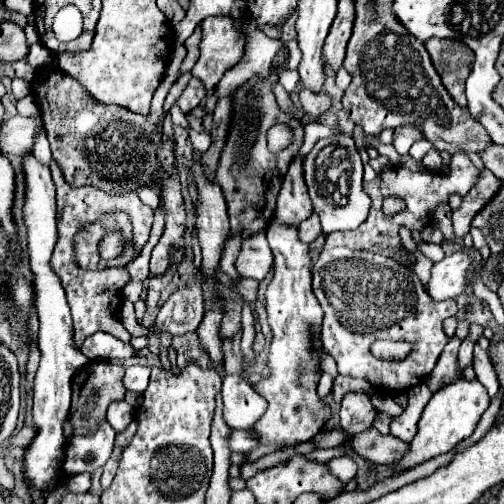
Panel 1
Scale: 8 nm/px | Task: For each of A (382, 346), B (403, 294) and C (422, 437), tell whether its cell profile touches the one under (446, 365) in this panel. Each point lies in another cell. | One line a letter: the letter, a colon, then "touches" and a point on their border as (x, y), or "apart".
A: apart
B: touches (437, 360)
C: touches (446, 385)

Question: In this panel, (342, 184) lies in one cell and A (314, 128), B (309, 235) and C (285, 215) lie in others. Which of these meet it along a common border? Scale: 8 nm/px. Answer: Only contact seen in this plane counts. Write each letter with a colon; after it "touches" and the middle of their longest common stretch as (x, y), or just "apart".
A: touches (319, 139)
B: touches (319, 221)
C: touches (307, 185)

